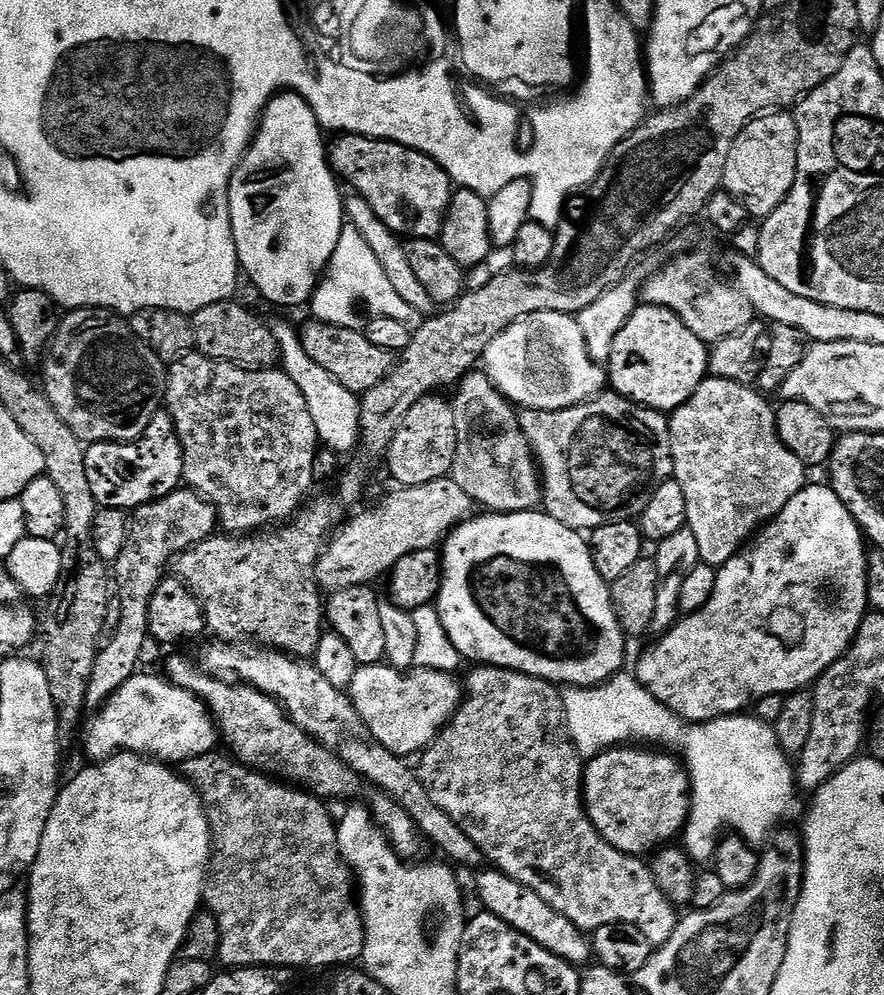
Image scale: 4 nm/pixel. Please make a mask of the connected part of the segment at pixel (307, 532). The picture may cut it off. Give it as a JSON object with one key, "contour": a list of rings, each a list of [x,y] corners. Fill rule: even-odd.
{"contour":[[[320,496],[317,500],[315,498],[309,499],[300,511],[283,526],[276,526],[271,530],[261,530],[255,534],[213,534],[208,539],[198,542],[192,548],[180,553],[174,561],[175,575],[183,580],[184,585],[200,599],[200,605],[204,608],[204,623],[207,631],[213,632],[216,635],[213,637],[220,642],[255,642],[257,645],[274,648],[297,658],[315,657],[316,647],[326,628],[326,604],[322,599],[322,589],[316,582],[316,563],[320,560],[320,554],[326,547],[330,533],[345,519],[343,516],[344,504],[338,497]]]}

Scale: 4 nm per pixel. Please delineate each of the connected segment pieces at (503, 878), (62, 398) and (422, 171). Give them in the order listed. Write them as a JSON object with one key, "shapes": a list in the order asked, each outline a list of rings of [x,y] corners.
{"shapes":[[[[480,870],[475,873],[475,876],[477,875],[476,892],[480,895],[481,902],[484,903],[483,911],[492,913],[502,922],[506,922],[526,938],[538,942],[538,946],[550,950],[550,954],[562,958],[570,965],[581,966],[580,964],[589,963],[587,962],[588,956],[590,960],[593,955],[589,937],[578,926],[574,926],[574,922],[570,922],[566,914],[558,914],[558,910],[554,910],[554,906],[538,898],[534,890],[514,882],[514,878],[510,878],[504,872],[484,871]]],[[[77,308],[59,321],[50,347],[43,353],[42,391],[54,406],[58,418],[88,444],[107,444],[138,440],[161,411],[166,387],[166,364],[145,341],[136,335],[133,325],[123,315],[92,308]]],[[[378,140],[378,182],[368,184],[366,182],[366,202],[380,216],[380,220],[392,233],[400,238],[413,240],[431,240],[439,237],[444,226],[444,213],[448,211],[448,205],[452,203],[454,185],[450,177],[444,172],[438,162],[434,162],[426,154],[422,154],[413,148],[407,148],[396,144],[392,140]]]]}

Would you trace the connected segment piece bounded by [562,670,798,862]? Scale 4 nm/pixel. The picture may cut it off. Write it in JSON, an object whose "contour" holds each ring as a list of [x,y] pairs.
{"contour":[[[621,670],[603,684],[590,688],[568,686],[563,689],[566,724],[576,751],[581,757],[591,758],[621,746],[644,745],[659,746],[669,753],[678,754],[688,770],[690,785],[690,811],[682,833],[682,847],[693,862],[711,861],[715,857],[723,828],[730,828],[726,830],[743,837],[752,846],[758,845],[759,840],[763,841],[777,827],[775,824],[791,810],[798,793],[793,761],[780,748],[775,727],[755,714],[719,716],[717,720],[708,720],[705,724],[681,720],[665,704],[658,702],[654,694],[647,692],[635,675],[628,673],[627,676],[626,673]]]}

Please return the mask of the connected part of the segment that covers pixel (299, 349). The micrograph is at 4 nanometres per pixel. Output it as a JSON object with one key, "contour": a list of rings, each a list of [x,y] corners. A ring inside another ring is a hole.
{"contour":[[[288,324],[275,325],[272,333],[280,347],[282,371],[292,379],[294,386],[298,386],[298,390],[302,390],[302,398],[306,398],[310,418],[314,418],[319,443],[337,454],[354,451],[356,444],[358,448],[362,440],[360,396],[346,390],[346,386],[342,386],[330,374],[326,374],[326,370],[322,370],[322,366],[318,366],[318,362],[314,362],[314,358],[306,354],[300,341],[299,331],[295,327],[292,329]]]}

